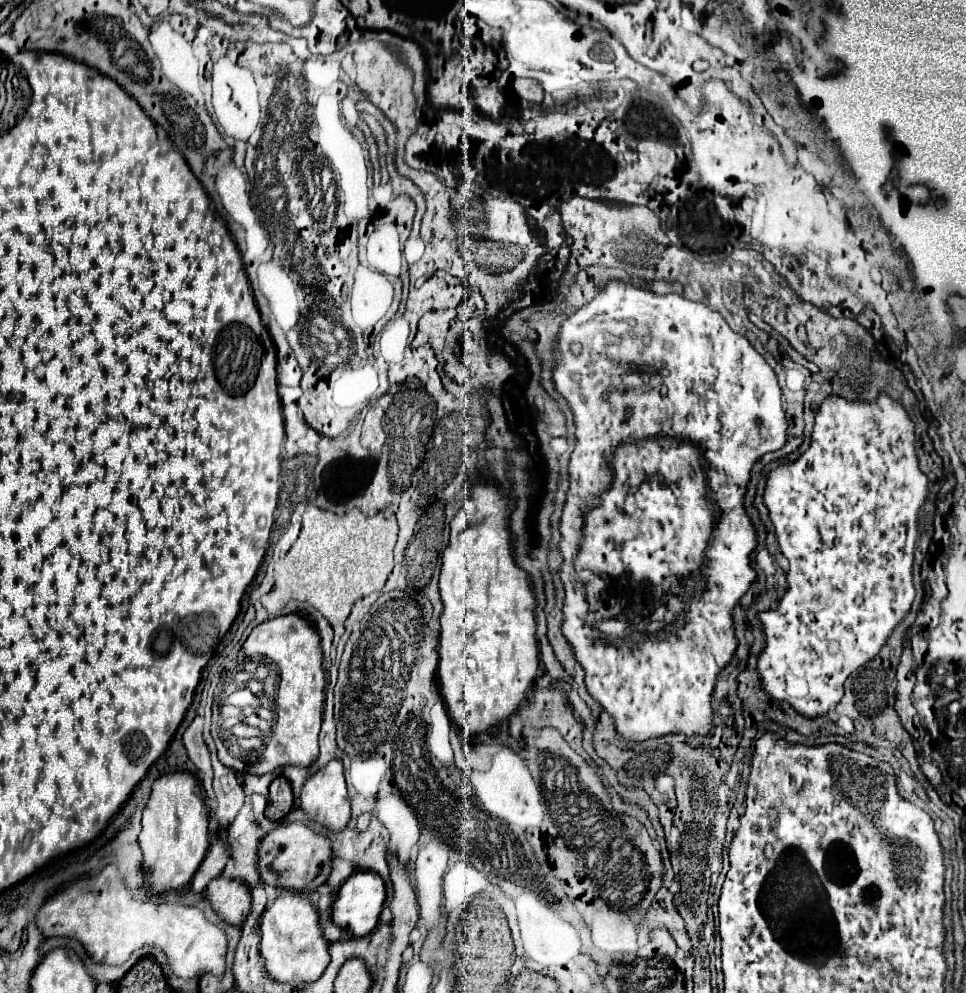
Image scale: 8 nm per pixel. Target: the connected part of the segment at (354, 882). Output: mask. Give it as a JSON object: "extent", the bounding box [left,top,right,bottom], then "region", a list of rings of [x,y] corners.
{"extent":[332,871,384,937],"region":[[[356,871],[340,887],[332,919],[338,927],[350,929],[354,937],[368,935],[378,925],[384,899],[384,881],[374,871]]]}

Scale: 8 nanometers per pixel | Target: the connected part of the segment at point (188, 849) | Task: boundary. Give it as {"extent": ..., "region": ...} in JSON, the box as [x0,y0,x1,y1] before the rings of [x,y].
{"extent":[138,771,208,893],"region":[[[178,771],[164,775],[152,783],[152,793],[142,815],[142,831],[138,843],[144,853],[144,875],[150,893],[178,889],[190,883],[208,851],[208,807],[200,783],[194,775]]]}

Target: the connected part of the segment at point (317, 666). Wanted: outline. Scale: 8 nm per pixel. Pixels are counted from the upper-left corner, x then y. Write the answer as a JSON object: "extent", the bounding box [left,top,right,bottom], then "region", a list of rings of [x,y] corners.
{"extent":[212,613,326,775],"region":[[[296,613],[280,615],[274,619],[268,619],[252,629],[248,639],[244,641],[242,651],[250,657],[262,655],[274,661],[280,669],[280,687],[278,687],[278,709],[275,728],[272,731],[270,741],[266,743],[264,751],[258,755],[254,763],[246,759],[246,751],[240,745],[242,741],[226,741],[222,735],[212,731],[212,739],[218,749],[218,759],[224,767],[230,767],[240,773],[254,773],[264,775],[268,771],[274,771],[282,765],[302,765],[308,767],[318,757],[318,735],[322,725],[322,709],[324,709],[324,687],[326,687],[326,675],[322,667],[322,647],[320,647],[320,635],[312,627],[310,621]]]}

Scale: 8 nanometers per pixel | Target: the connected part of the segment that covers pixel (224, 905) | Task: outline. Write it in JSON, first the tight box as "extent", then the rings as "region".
{"extent":[206,875,250,925],"region":[[[224,875],[212,879],[206,889],[206,897],[212,909],[232,925],[240,925],[250,913],[250,887],[240,879],[228,879]]]}

